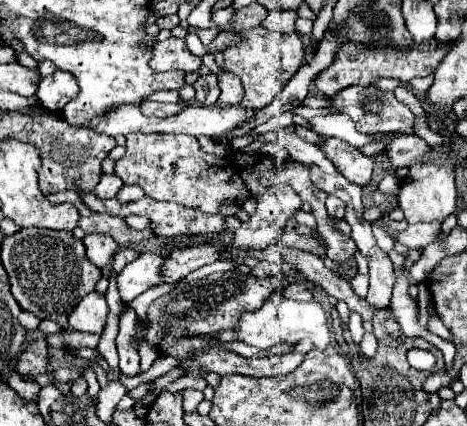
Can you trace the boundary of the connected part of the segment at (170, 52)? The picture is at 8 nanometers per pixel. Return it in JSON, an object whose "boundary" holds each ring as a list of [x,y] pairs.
{"boundary":[[[169,37],[167,41],[161,41],[153,49],[153,59],[151,59],[151,69],[153,71],[173,71],[181,69],[185,73],[197,71],[201,67],[201,57],[193,55],[183,39]]]}

